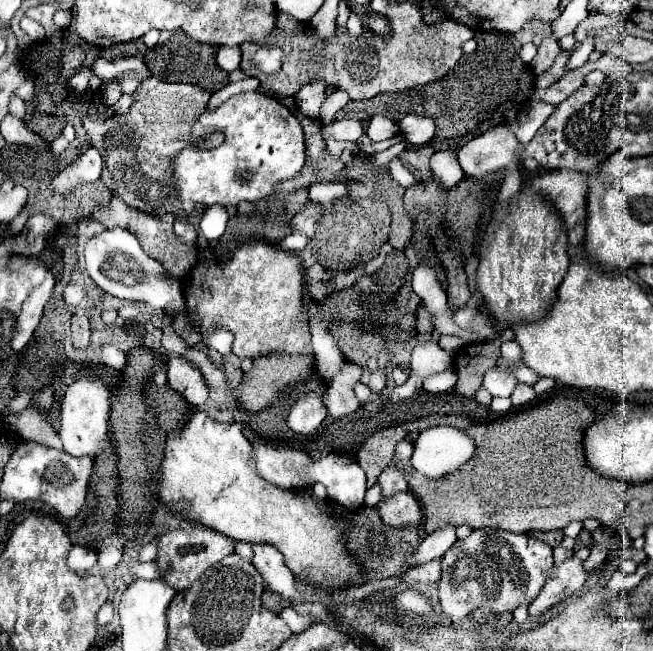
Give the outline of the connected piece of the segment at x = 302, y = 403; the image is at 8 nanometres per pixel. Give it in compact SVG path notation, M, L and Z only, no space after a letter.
M308 393L308 395L300 397L292 405L290 415L286 417L286 425L294 433L310 435L310 433L314 433L320 427L324 417L326 417L326 407L324 407L322 397L316 395L316 393Z

